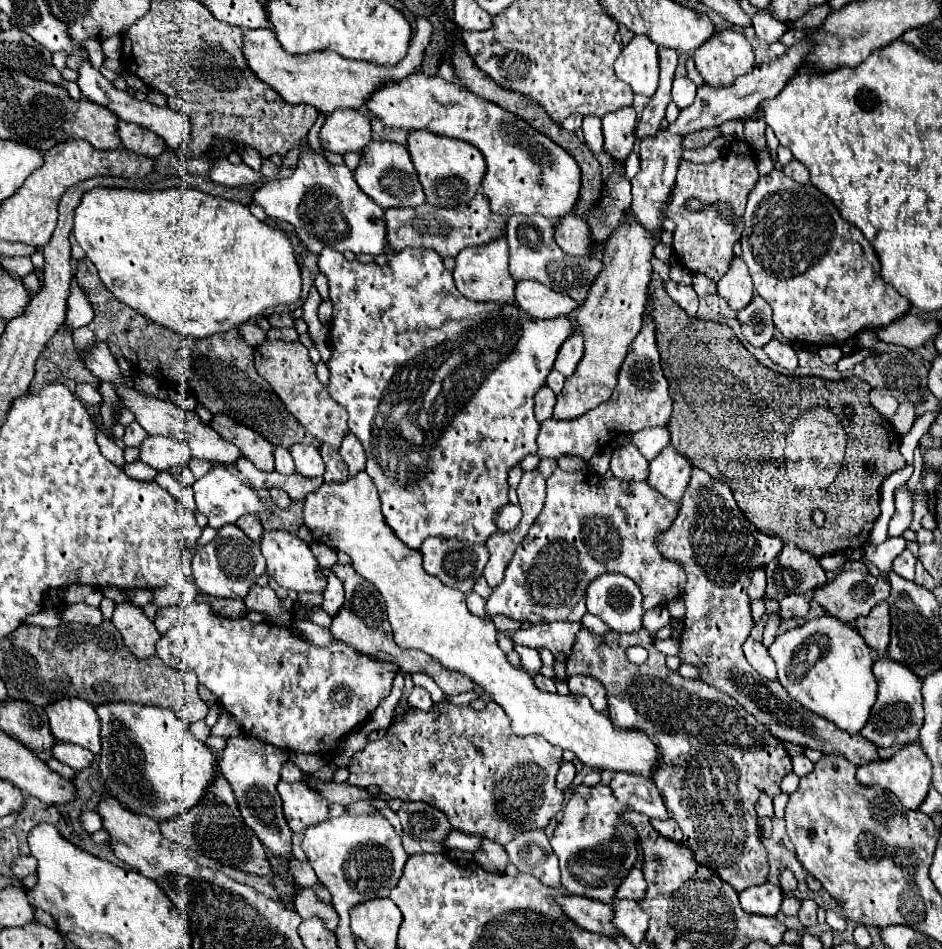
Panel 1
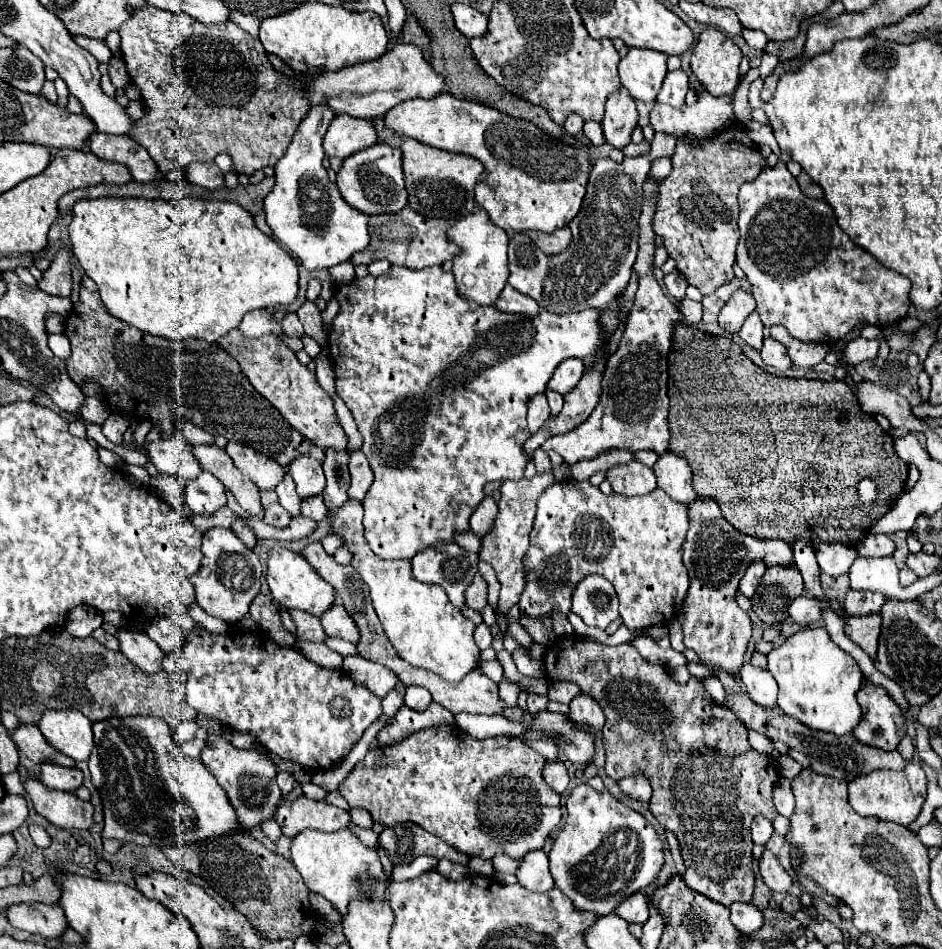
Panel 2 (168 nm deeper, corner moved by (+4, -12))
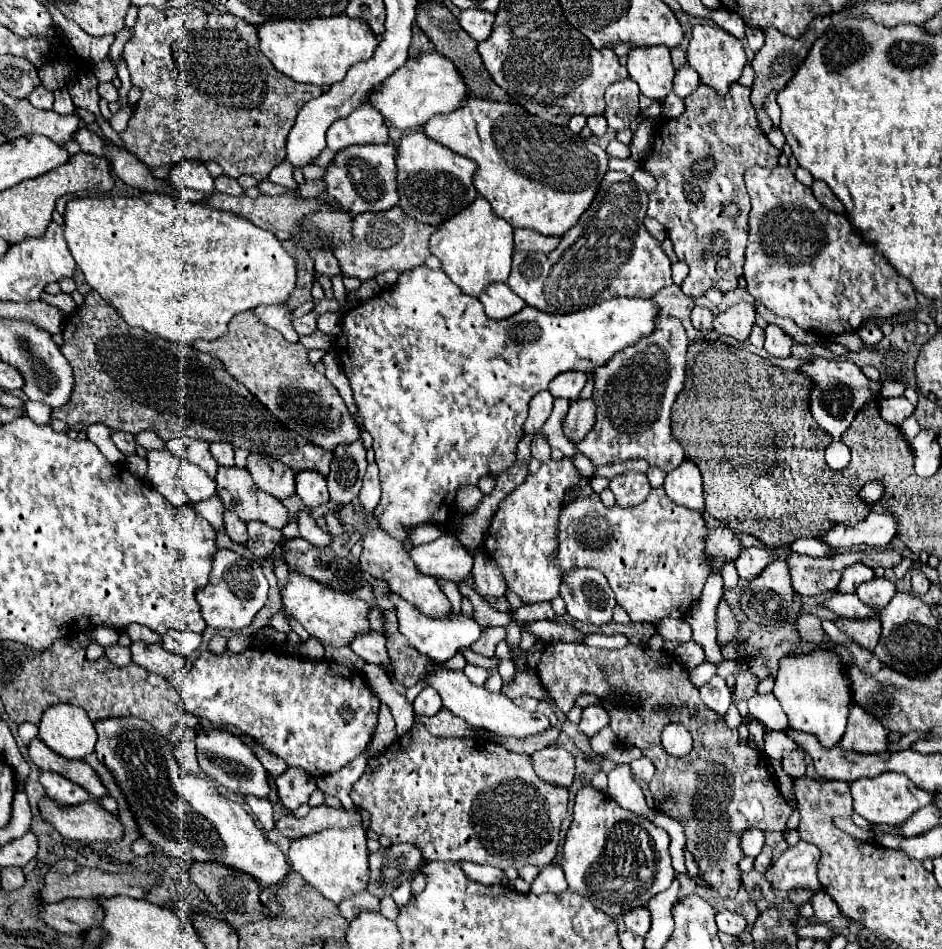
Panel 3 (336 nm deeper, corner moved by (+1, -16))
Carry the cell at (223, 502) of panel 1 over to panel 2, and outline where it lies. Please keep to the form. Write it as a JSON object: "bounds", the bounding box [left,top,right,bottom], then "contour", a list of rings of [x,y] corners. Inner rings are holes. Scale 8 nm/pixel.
{"bounds":[185,472,227,514],"contour":[[[201,472],[197,480],[187,482],[185,498],[193,514],[213,514],[227,506],[225,486],[209,472]]]}

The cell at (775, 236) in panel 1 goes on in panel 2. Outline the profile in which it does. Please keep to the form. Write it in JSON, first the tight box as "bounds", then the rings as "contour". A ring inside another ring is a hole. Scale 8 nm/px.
{"bounds":[737,162,909,344],"contour":[[[779,162],[775,168],[765,168],[755,180],[743,184],[741,190],[739,190],[739,208],[741,208],[741,214],[739,214],[739,234],[741,234],[741,240],[739,240],[739,246],[737,246],[737,264],[745,272],[747,282],[751,284],[751,294],[753,294],[753,298],[757,302],[755,310],[757,310],[757,314],[761,316],[761,320],[763,320],[763,324],[767,328],[771,328],[771,326],[785,326],[787,332],[793,338],[801,340],[801,342],[827,344],[827,342],[835,342],[835,340],[847,336],[857,324],[871,324],[871,326],[877,326],[877,328],[885,328],[885,326],[899,324],[907,316],[907,310],[909,310],[909,296],[907,296],[909,294],[909,280],[905,276],[901,276],[899,272],[885,268],[869,252],[865,252],[861,246],[853,244],[851,238],[837,224],[835,212],[833,212],[833,208],[827,202],[811,200],[805,194],[801,194],[801,190],[797,188],[797,180],[789,174],[789,170],[785,168],[785,162]]]}

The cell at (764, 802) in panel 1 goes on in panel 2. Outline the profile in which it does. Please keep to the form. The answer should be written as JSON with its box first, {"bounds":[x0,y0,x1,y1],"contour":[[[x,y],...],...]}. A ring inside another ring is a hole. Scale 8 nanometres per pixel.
{"bounds":[751,816,773,844],"contour":[[[757,816],[753,820],[753,824],[751,824],[751,838],[753,838],[753,842],[755,844],[767,844],[771,834],[773,834],[771,822],[767,818],[763,818],[763,816]]]}

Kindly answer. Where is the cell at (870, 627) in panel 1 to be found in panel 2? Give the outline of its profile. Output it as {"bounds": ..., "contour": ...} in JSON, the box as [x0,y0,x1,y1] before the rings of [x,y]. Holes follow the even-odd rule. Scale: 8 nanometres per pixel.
{"bounds":[845,614,881,660],"contour":[[[881,614],[863,616],[863,618],[847,616],[847,620],[845,620],[847,638],[851,638],[857,646],[861,646],[869,654],[869,658],[873,658],[873,660],[877,656],[879,632],[881,632]]]}

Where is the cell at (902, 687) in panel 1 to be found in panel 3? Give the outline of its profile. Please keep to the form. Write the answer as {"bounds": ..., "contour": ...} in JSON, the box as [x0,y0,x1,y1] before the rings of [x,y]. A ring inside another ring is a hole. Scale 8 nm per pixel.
{"bounds":[838,704,888,754],"contour":[[[854,704],[850,708],[846,734],[842,736],[838,746],[842,750],[856,750],[860,754],[878,754],[888,750],[886,736],[888,730],[880,728],[880,724],[876,724],[876,720],[868,716],[868,712],[864,712],[860,706]]]}

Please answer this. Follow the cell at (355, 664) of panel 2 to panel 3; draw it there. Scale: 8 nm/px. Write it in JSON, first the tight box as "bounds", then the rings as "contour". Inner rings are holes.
{"bounds":[366,706,398,758],"contour":[[[380,706],[378,722],[376,722],[372,738],[368,742],[368,748],[366,748],[368,750],[368,758],[378,758],[388,748],[388,744],[392,744],[396,738],[398,738],[396,722],[394,722],[388,706]]]}

